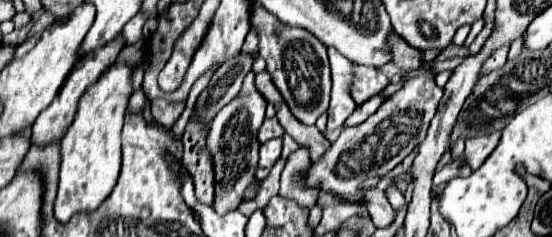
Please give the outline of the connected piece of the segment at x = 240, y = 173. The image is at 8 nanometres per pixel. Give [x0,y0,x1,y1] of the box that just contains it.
[207,72,265,214]

